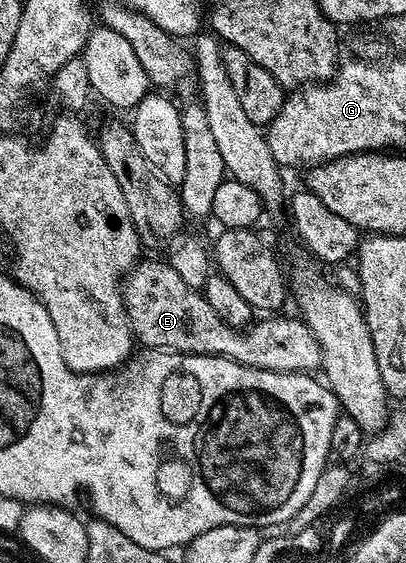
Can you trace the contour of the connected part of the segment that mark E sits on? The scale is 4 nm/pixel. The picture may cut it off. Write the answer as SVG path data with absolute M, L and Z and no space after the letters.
M146 259L137 262L136 266L122 280L124 308L137 344L148 349L167 349L187 355L221 355L247 367L266 369L267 371L316 373L321 370L320 346L314 333L310 333L310 329L303 319L299 317L287 319L284 313L280 313L275 317L257 318L243 329L231 327L222 321L217 313L214 313L214 309L210 307L201 292L195 291L186 285L181 277L178 277L178 273L171 268L167 261L159 263L156 259Z

